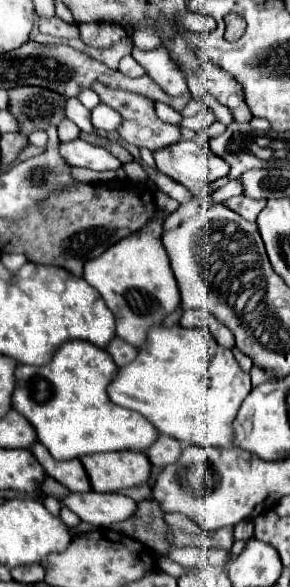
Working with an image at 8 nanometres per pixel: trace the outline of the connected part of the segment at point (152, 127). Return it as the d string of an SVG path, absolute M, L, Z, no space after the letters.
M96 83L92 89L100 95L102 103L110 105L112 109L116 109L116 111L124 117L124 123L122 123L122 127L118 129L118 133L120 133L120 137L126 139L130 145L136 145L136 147L140 147L140 149L146 147L146 149L150 149L150 151L158 151L158 149L162 149L162 147L168 147L168 145L178 143L178 141L182 139L182 131L180 131L178 125L168 125L168 123L164 123L164 121L160 121L160 119L156 117L156 113L154 113L154 101L150 101L148 97L132 95L132 93L128 93L128 91L114 91L114 89L110 89L110 87L102 85L102 83Z

